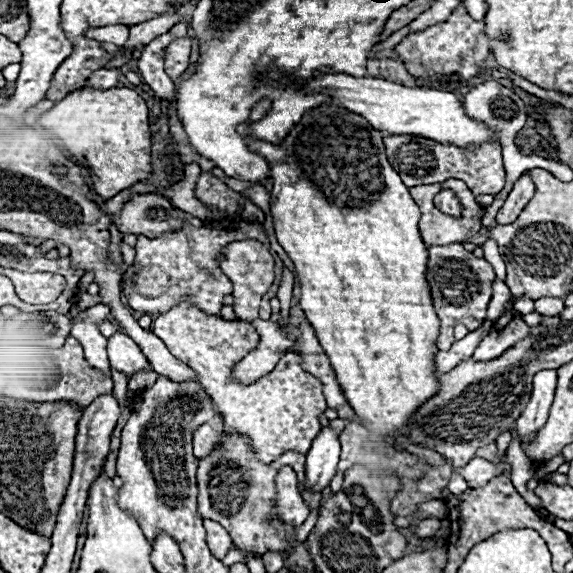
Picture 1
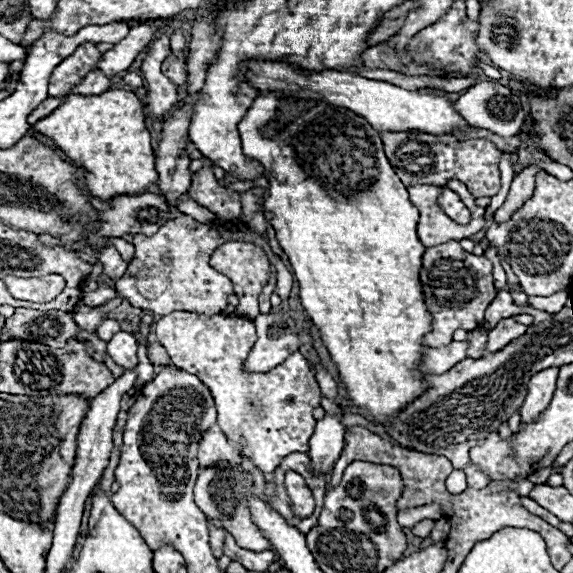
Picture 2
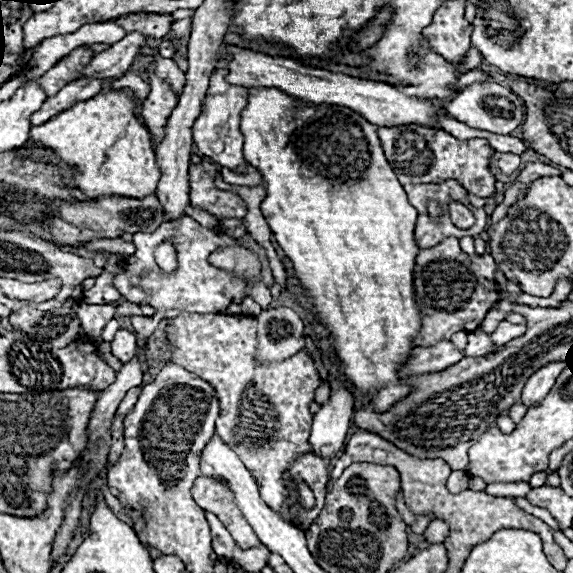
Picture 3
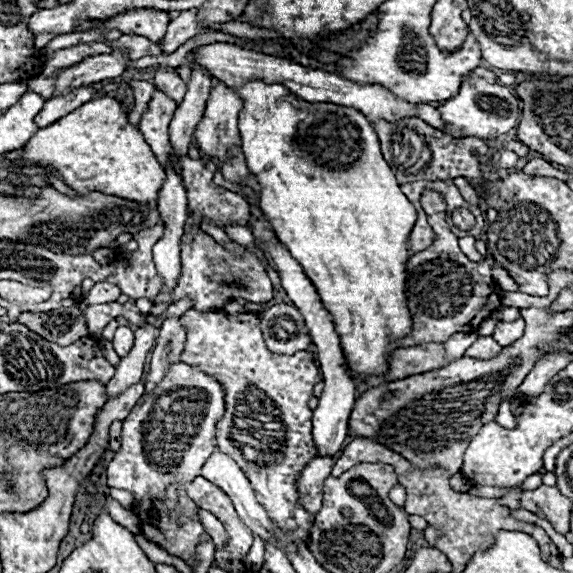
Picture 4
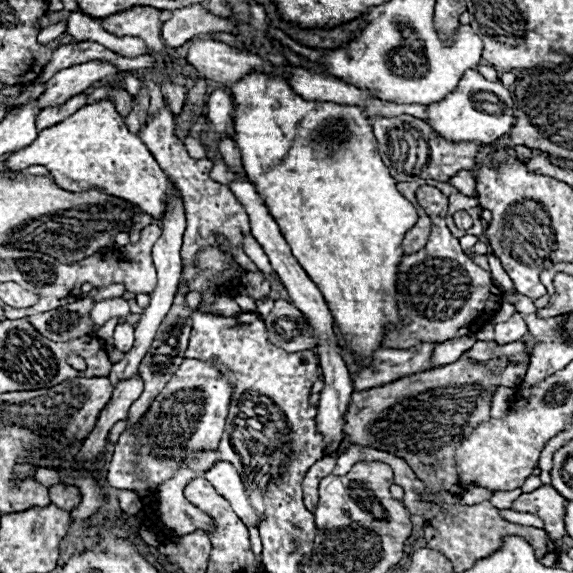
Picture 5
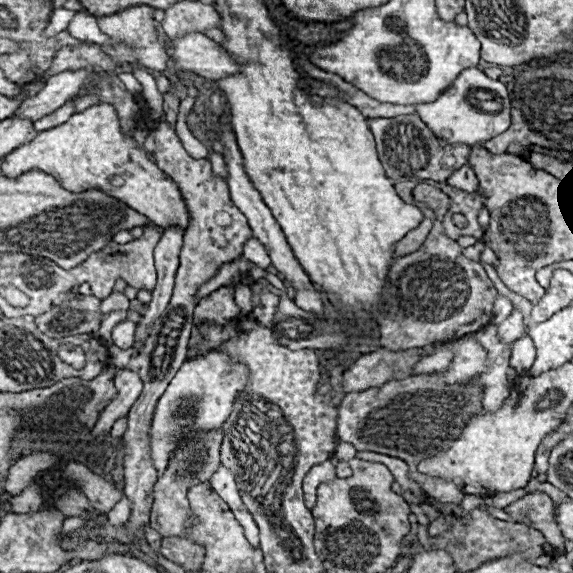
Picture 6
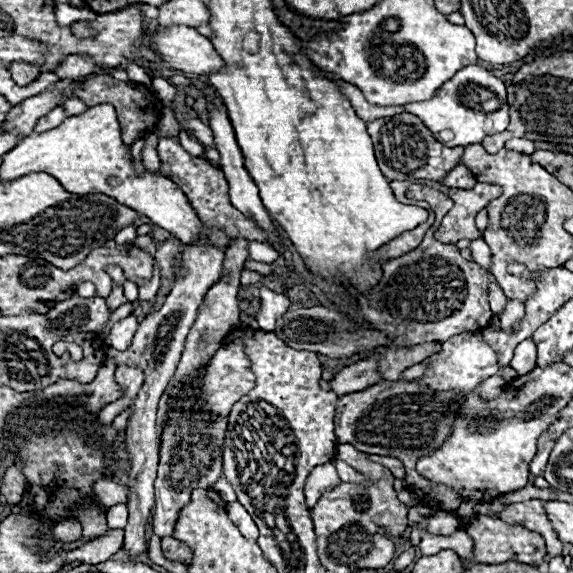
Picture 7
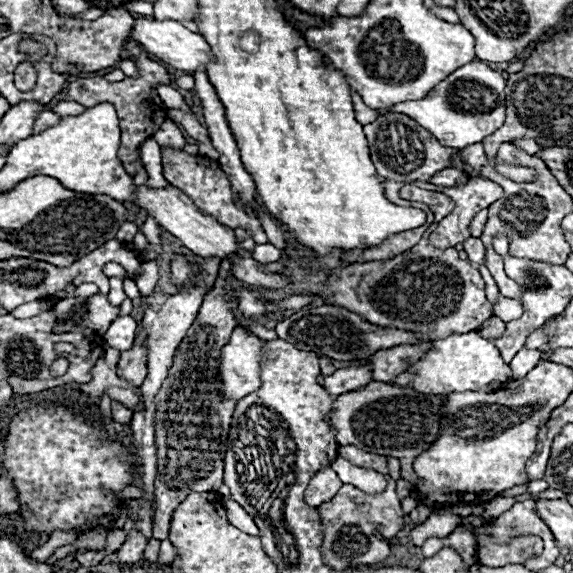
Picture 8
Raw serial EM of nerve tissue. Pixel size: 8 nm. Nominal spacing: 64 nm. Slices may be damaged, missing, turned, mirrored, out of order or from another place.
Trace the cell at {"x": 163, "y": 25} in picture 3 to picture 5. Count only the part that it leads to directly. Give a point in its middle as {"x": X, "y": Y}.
{"x": 146, "y": 23}

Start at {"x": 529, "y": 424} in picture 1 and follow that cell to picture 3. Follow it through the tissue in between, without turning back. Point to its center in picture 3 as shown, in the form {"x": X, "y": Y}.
{"x": 538, "y": 389}

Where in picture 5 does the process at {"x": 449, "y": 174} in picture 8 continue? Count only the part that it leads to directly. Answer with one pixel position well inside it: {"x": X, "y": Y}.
{"x": 465, "y": 182}

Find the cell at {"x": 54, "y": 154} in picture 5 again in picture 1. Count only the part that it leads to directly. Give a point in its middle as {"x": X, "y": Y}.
{"x": 109, "y": 130}

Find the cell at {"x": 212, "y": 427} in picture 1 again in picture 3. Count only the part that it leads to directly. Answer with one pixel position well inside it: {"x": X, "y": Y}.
{"x": 282, "y": 538}

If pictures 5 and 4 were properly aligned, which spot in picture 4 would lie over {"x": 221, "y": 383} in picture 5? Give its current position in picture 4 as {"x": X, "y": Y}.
{"x": 221, "y": 383}

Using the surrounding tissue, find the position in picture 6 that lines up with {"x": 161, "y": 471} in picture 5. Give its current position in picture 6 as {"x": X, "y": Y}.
{"x": 161, "y": 471}

